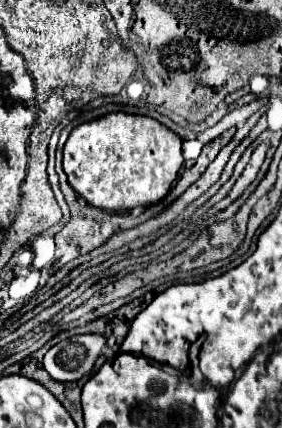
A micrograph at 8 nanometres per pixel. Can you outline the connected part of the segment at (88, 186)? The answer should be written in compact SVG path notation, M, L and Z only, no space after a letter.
M111 112L91 122L83 122L71 130L63 148L63 170L73 190L79 196L83 196L89 204L109 212L131 210L135 206L155 204L161 198L165 198L183 166L181 144L183 140L173 130L169 130L167 126L149 116Z

